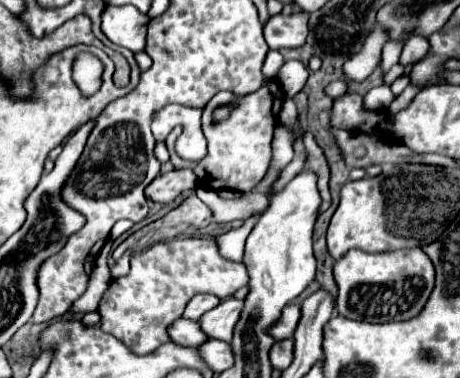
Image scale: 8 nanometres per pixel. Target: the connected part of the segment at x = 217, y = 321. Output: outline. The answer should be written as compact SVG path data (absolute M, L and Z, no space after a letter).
M226 298L226 300L222 300L216 308L212 308L210 312L206 312L206 314L198 320L198 324L202 326L202 332L204 332L208 338L216 338L216 340L230 342L234 324L236 324L238 318L240 318L240 310L242 310L242 300Z

